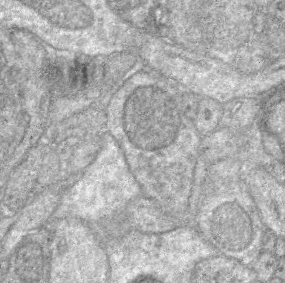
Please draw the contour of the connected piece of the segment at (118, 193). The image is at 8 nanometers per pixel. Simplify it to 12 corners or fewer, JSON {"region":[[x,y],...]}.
{"region":[[108,131],[51,221],[90,227],[119,217],[142,196]]}

